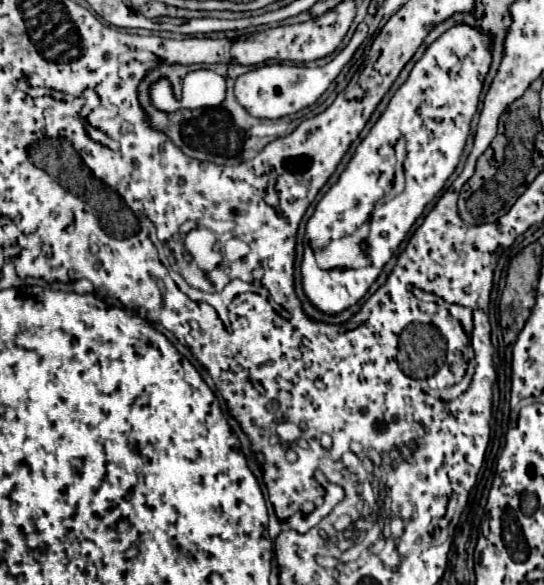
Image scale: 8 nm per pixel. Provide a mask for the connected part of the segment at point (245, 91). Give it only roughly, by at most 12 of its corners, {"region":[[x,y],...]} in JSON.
{"region":[[362,22],[321,68],[267,64],[235,82],[255,118],[311,106],[368,37]]}

